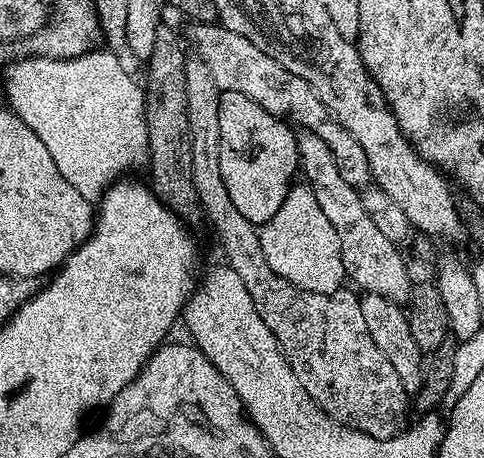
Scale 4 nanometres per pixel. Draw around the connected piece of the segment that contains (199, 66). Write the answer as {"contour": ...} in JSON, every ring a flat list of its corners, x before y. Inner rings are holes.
{"contour":[[195,55,189,56,185,63,186,100,189,108,189,131,193,156,193,183,200,197,203,216,212,220,216,233,220,236,220,245,224,248,227,268,238,271,238,276,250,291,250,299,254,299,254,307,258,307,258,315,270,327,276,336,276,342,288,345,288,353,292,353,290,367,294,375,298,375,298,383,306,387,306,395,314,399,314,403,323,413,329,413,340,425,349,425,372,437,394,437,401,432,405,424,404,412,408,409,410,394,402,387,402,379,398,379,394,367,390,367,390,359,378,351,378,343,366,331,366,319,362,319,360,297,352,294,353,290,341,287,336,293,314,294,291,285,282,275,275,274,266,263,260,242,260,230,253,225,246,215,234,207,234,199,230,199,230,191,226,191,226,183,222,179,222,163,220,162,220,128,218,127,218,111,220,110,220,94,222,92,214,83,214,75,206,68,206,63]]}

